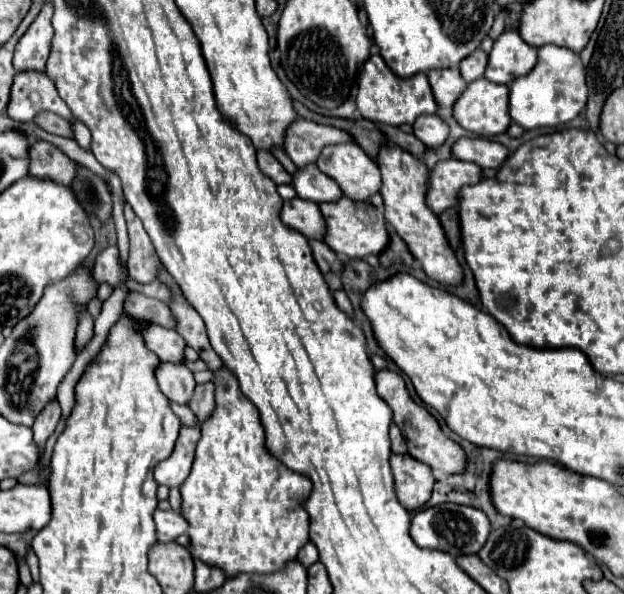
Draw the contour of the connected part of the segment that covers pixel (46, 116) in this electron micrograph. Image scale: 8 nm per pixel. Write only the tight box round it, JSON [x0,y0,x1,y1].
[34,112,72,138]

